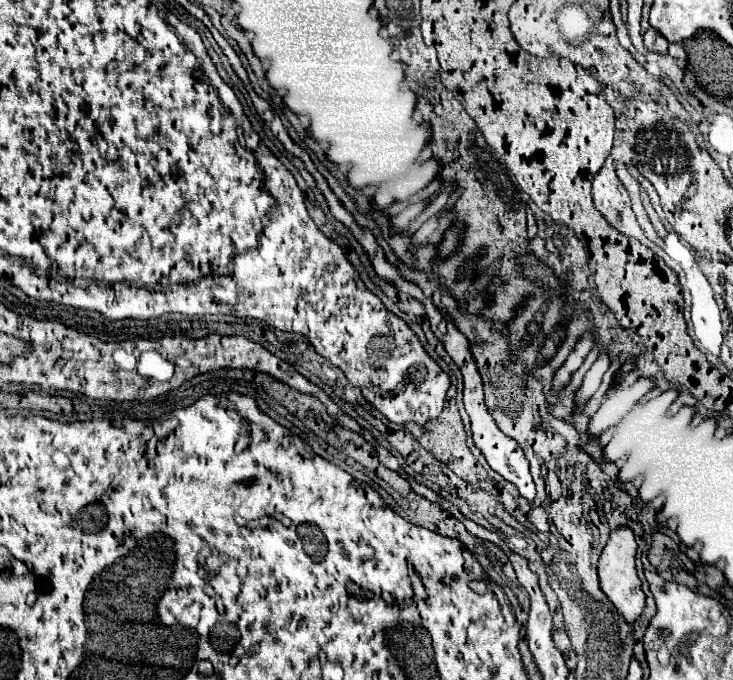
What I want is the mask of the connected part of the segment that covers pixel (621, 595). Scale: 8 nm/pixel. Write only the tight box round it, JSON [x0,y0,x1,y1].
[598,526,644,624]

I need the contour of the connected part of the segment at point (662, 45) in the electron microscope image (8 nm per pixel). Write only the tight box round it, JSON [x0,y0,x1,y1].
[644,30,668,54]

